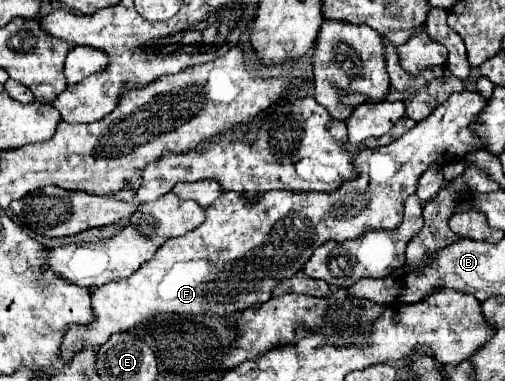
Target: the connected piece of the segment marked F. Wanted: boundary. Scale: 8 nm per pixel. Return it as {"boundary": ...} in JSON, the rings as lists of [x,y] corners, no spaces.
{"boundary":[[[460,91],[452,93],[448,101],[444,101],[430,117],[416,123],[414,129],[404,133],[400,139],[392,141],[386,147],[364,149],[354,157],[354,165],[360,171],[356,181],[344,183],[336,193],[288,193],[288,191],[272,191],[266,193],[256,203],[246,203],[236,193],[222,193],[208,209],[206,221],[186,233],[184,237],[176,237],[166,241],[156,255],[144,263],[136,273],[128,279],[110,281],[100,289],[94,289],[92,309],[94,317],[86,325],[70,325],[64,333],[62,347],[60,347],[60,361],[70,363],[78,351],[84,347],[100,347],[104,345],[114,333],[132,331],[138,325],[146,323],[148,319],[160,313],[172,315],[234,315],[248,307],[258,307],[272,297],[274,287],[292,275],[296,275],[314,249],[326,241],[346,241],[356,239],[366,231],[374,229],[396,229],[402,223],[402,209],[408,195],[416,191],[416,183],[424,169],[432,161],[444,163],[456,159],[464,159],[466,153],[476,149],[484,149],[482,137],[474,133],[474,119],[482,113],[488,99],[482,97],[478,91]]]}

